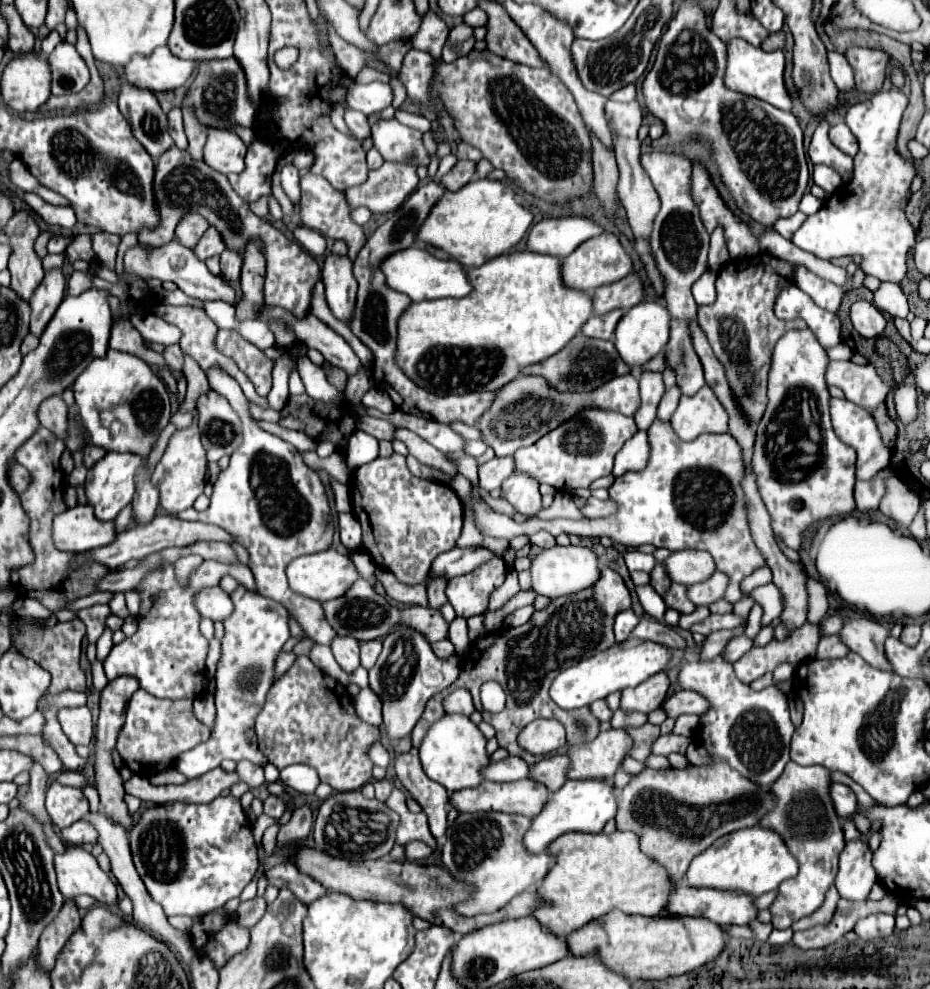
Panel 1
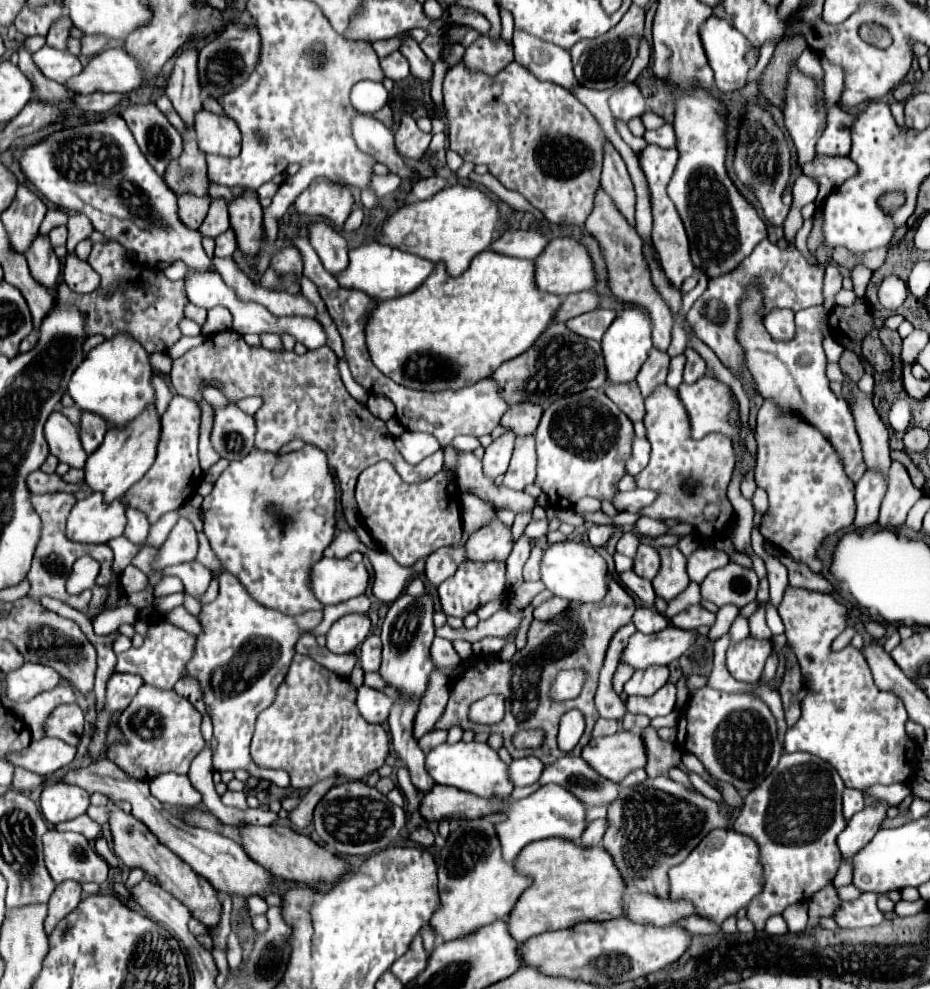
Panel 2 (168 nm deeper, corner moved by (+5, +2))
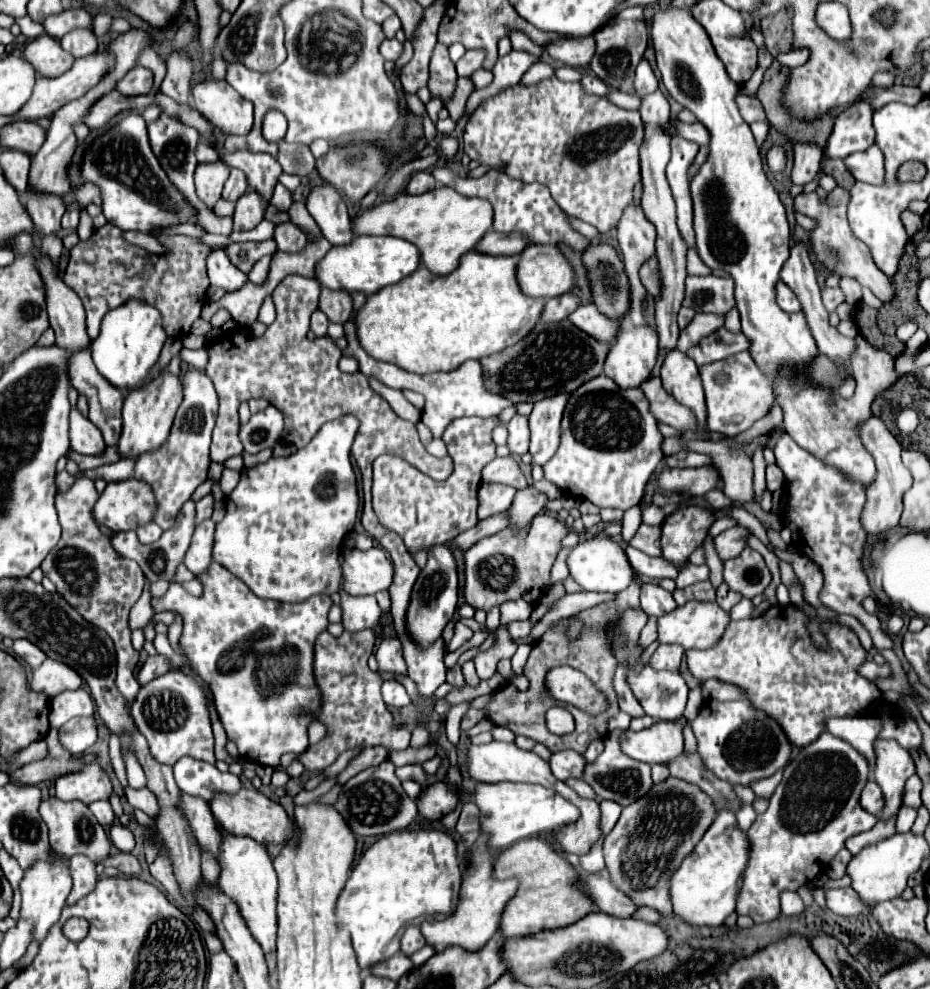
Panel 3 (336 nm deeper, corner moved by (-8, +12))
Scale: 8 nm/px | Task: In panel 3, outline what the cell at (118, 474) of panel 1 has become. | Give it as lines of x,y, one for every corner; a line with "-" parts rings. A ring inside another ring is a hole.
162,371
156,379
146,383
146,391
130,391
122,407
124,427
118,441
118,449
122,457
136,459
140,453
160,447
170,433
170,427
180,403
182,403
182,379
168,371

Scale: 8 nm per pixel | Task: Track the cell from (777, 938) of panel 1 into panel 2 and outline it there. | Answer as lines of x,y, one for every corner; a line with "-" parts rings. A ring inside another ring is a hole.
775,915
775,917
771,917
771,919
765,923
765,931
767,931
769,935
785,935
785,933
787,933
787,925
785,925
785,921
783,921
781,915

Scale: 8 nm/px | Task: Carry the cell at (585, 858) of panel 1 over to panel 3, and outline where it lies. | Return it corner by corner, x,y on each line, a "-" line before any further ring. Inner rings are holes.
524,839
502,851
494,861
494,879
518,879
518,891
514,899
506,903
506,911
502,911
502,935
520,937
546,929
566,927
594,911
592,901
574,885
576,877
578,871
562,859
548,839

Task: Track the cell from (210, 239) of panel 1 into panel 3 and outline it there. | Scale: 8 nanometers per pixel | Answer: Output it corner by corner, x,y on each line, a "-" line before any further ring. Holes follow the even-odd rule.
232,169
230,177
228,177
226,185
224,185
224,193
222,195
228,201
238,201
246,193
246,189
248,189
246,175
242,175
242,171
238,171
238,169

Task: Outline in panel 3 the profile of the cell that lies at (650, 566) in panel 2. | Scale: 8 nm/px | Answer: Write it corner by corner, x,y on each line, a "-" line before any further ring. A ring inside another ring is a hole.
642,523
638,533
630,539
628,545
636,547
636,549
648,553
648,555
660,555
662,553
660,551
660,527
658,525
656,527
648,527
646,523

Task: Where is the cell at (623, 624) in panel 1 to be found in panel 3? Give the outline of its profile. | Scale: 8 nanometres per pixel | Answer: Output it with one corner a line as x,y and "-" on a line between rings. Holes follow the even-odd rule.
618,667
616,677
614,677
614,689
618,693
618,703
620,703
620,709
624,713
628,713
630,717
642,717
642,715
646,715
642,711
640,703
636,701
636,697
632,695
628,683
626,683
626,667

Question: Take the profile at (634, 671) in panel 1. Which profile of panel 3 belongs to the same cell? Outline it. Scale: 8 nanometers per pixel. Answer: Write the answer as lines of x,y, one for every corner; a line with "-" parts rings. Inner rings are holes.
714,601
714,603
686,603
686,607
676,607
670,615
662,615
658,619
658,641
660,643
678,643
684,649
710,649
720,643
726,627
730,623
730,615

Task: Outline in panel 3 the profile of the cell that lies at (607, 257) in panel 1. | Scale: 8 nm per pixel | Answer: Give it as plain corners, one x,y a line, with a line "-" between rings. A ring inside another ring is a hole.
530,245
518,261
520,291
530,297
562,295
574,285
574,271
558,247

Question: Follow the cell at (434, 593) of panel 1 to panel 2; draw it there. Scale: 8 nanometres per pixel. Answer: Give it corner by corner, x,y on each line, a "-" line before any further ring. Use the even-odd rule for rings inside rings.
437,549
435,553
431,553
427,557
427,565
425,565
425,579
431,587
441,585
441,581
453,577
455,569
461,565
461,561
465,561
465,551
461,549

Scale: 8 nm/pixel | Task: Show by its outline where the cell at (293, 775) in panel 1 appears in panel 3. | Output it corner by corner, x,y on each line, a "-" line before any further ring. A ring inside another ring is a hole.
212,563
206,569
206,573
196,577
196,579
204,587
204,593
200,597
188,595
180,583
171,583
168,593
162,599
152,599
152,607
154,607
154,611
168,609
168,611
182,613
182,617
184,617
184,631
182,631
182,637
180,637
178,645
184,651
184,655
192,661
194,671
202,677
202,681
206,681
210,685
212,695
214,695
214,707
216,707
216,713
220,717
220,723
222,723
228,739
232,739
236,743
240,755
244,759
258,761
260,765
278,767
280,765
280,757
284,753
300,755
300,753
306,751
306,747
308,747
308,725
316,719
318,707
322,705
322,695
318,695
318,685
314,683
314,641
316,641
318,633
322,633
328,627
328,609
330,609
332,601
330,601
328,595
314,595
314,599
306,599
306,603
278,603
278,601
272,601
272,599
258,599
236,575
226,571
220,563

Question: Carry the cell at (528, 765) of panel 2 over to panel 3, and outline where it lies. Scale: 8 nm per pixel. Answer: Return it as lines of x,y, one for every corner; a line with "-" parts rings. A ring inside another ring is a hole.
558,751
550,759
550,769
560,781
582,779
582,767
586,767
586,759
584,755
578,755
578,751

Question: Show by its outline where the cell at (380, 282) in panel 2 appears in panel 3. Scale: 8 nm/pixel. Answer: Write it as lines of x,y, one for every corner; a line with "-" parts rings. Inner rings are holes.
360,235
354,237
354,243
350,247
332,247
324,259
318,263
316,271
316,281
322,287
328,287
332,291
362,291
364,295
372,295
374,291
394,285
412,271
416,271
420,265
420,255
418,249
398,237
370,237
370,235

